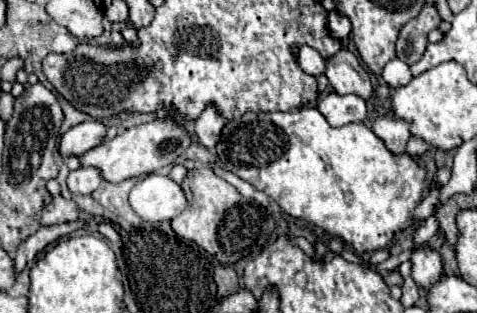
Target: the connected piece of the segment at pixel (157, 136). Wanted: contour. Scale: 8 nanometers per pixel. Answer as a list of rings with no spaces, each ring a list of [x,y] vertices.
[[[161,118],[149,124],[139,124],[135,128],[129,128],[117,134],[113,140],[101,142],[101,146],[95,146],[93,150],[81,156],[81,166],[95,166],[101,170],[103,180],[117,184],[127,178],[151,174],[173,164],[181,156],[181,152],[189,146],[189,142],[191,138],[185,134],[181,126],[177,126],[171,118]]]

